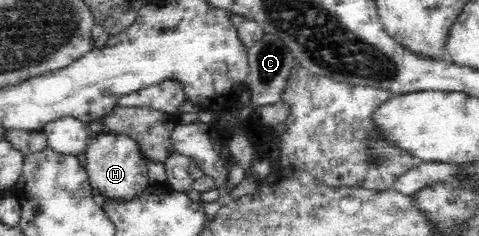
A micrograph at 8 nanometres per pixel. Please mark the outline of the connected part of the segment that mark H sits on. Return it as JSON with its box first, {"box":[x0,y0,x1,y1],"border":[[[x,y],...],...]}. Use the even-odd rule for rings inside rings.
{"box":[82,132,150,202],"border":[[[101,132],[86,144],[82,154],[86,171],[88,171],[91,186],[100,199],[111,202],[132,201],[145,193],[150,185],[146,157],[139,148],[137,141],[126,134]]]}

